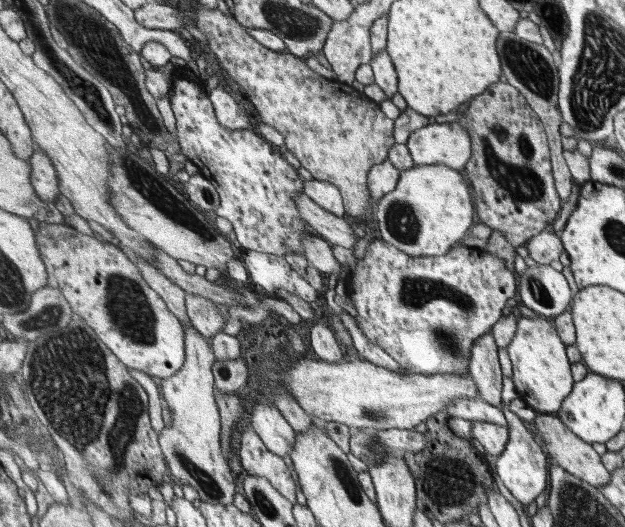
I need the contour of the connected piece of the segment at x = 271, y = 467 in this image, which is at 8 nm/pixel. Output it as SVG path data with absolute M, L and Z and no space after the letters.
M252 428L240 432L239 456L244 470L252 476L268 478L290 502L296 504L299 484L284 458L274 454Z

